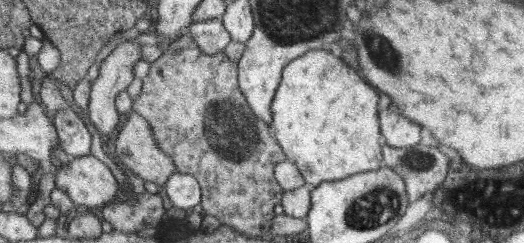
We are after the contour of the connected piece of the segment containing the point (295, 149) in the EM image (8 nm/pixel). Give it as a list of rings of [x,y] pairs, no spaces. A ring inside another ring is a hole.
[[[325,50],[307,52],[285,67],[284,79],[273,100],[272,115],[273,134],[277,135],[287,159],[301,169],[311,188],[385,165],[377,91],[355,69],[345,65],[343,59],[329,59]]]

